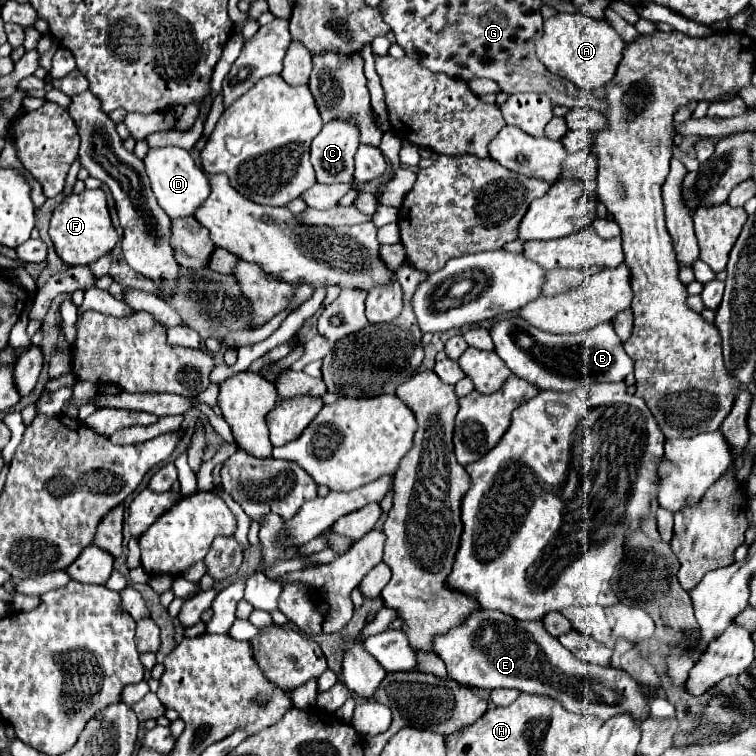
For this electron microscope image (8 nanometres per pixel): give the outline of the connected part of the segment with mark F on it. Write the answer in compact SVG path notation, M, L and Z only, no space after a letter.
M83 190L81 194L71 194L67 196L51 214L51 224L49 224L49 236L55 246L57 256L67 264L91 264L99 260L101 256L109 254L119 236L113 228L109 210L107 210L107 198L103 190Z

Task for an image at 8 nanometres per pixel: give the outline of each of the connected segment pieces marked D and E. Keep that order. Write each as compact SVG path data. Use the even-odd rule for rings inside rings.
M163 146L163 148L149 148L149 152L143 158L147 176L151 180L151 190L159 202L159 206L169 214L169 218L179 216L193 216L195 208L203 204L203 200L209 196L209 182L203 174L203 170L195 164L191 154L185 148L177 146Z
M475 610L461 626L433 636L433 650L445 662L449 676L459 684L483 690L519 688L521 692L549 694L559 698L569 712L597 714L603 720L621 712L631 712L641 720L649 710L643 694L651 690L641 686L625 670L585 664L563 648L541 622L521 622L499 610Z

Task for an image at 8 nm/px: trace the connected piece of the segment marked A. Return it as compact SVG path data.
M555 14L545 20L543 38L535 42L537 58L547 66L549 72L573 82L581 90L603 88L613 78L621 58L625 40L605 20L595 20L587 14Z

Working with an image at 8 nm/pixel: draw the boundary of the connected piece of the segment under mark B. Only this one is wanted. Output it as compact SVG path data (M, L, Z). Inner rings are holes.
M511 316L511 318L495 322L489 328L489 334L495 342L495 352L499 354L501 360L505 360L509 370L513 374L533 382L541 390L567 392L567 378L577 380L581 384L587 384L587 382L623 382L623 378L635 370L635 362L633 362L633 358L629 358L629 354L625 354L623 342L615 334L611 320L601 322L601 326L595 326L587 332L581 332L581 334L549 334L549 332L537 330L535 326L529 326L529 322L521 322L521 318L517 318L517 316Z

